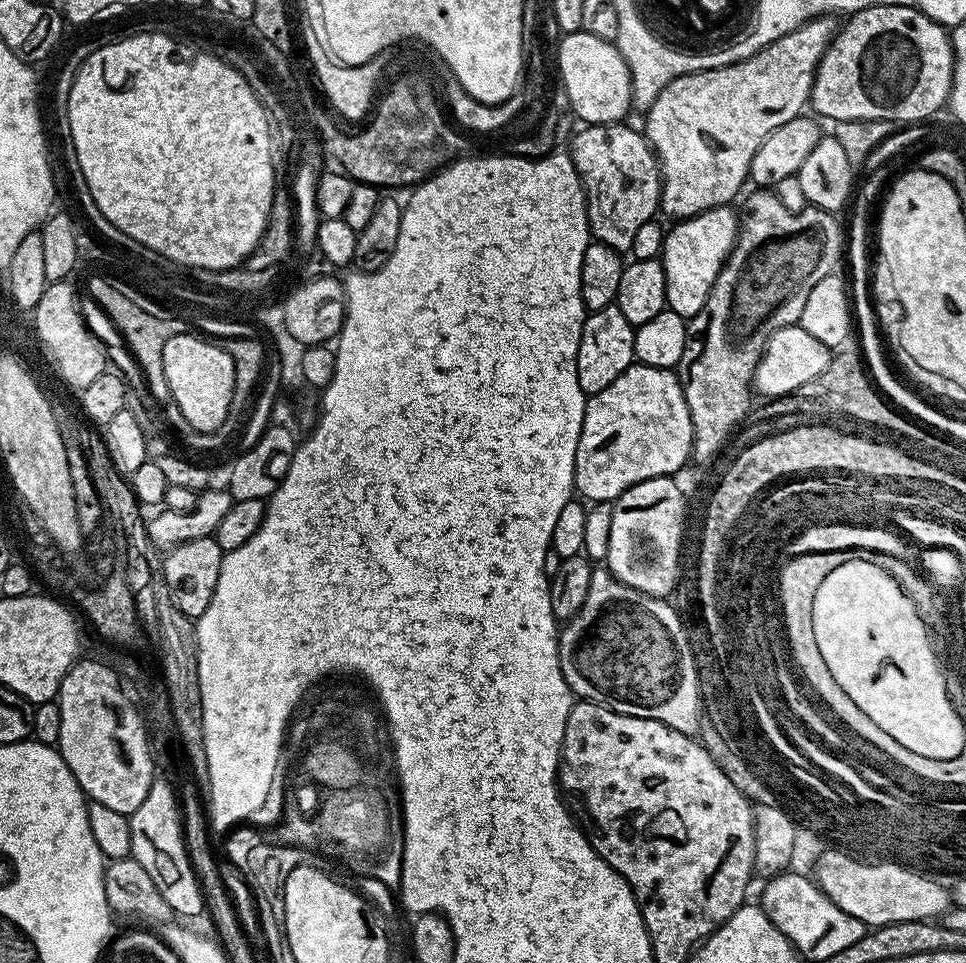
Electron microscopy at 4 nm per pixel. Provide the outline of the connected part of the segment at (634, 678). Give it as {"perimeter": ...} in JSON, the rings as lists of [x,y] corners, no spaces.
{"perimeter":[[[604,566],[593,567],[586,602],[582,602],[578,614],[574,614],[559,629],[560,665],[568,687],[580,700],[605,704],[618,714],[657,720],[682,734],[696,736],[700,724],[702,728],[700,683],[696,677],[696,663],[684,630],[684,620],[667,603],[667,599],[648,596],[624,585]]]}

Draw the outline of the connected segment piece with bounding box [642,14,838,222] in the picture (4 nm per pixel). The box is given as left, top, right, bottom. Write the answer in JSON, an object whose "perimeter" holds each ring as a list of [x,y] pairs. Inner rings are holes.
{"perimeter":[[[825,14],[817,16],[814,20],[807,20],[802,26],[798,26],[798,30],[794,30],[790,34],[786,34],[782,38],[778,38],[773,44],[768,44],[764,48],[760,48],[750,58],[739,60],[736,64],[727,64],[721,68],[706,68],[703,72],[687,72],[685,76],[674,78],[662,90],[662,94],[658,94],[658,98],[654,102],[654,106],[646,109],[648,121],[642,125],[642,131],[648,138],[652,151],[656,154],[656,160],[660,164],[660,206],[663,215],[673,216],[673,221],[689,220],[691,216],[702,214],[711,208],[722,208],[733,203],[732,199],[736,195],[741,195],[740,187],[743,186],[744,180],[749,179],[748,171],[754,162],[754,154],[758,154],[758,146],[762,146],[762,142],[766,142],[766,138],[778,126],[782,126],[782,122],[790,122],[790,118],[801,115],[805,111],[806,105],[809,103],[812,95],[812,78],[816,74],[816,68],[820,65],[822,54],[828,48],[829,42],[838,31],[837,21],[832,21],[831,15]]]}

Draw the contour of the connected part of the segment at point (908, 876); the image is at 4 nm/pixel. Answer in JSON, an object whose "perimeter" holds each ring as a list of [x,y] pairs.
{"perimeter":[[[825,850],[822,853],[814,867],[814,879],[820,885],[820,889],[828,895],[830,902],[834,902],[834,906],[846,910],[846,914],[858,918],[866,926],[875,929],[881,928],[885,924],[904,923],[911,920],[931,921],[933,918],[943,917],[944,913],[948,911],[950,892],[947,887],[943,888],[939,884],[941,882],[939,879],[896,864],[855,861],[854,858],[848,856],[846,851],[833,851]]]}

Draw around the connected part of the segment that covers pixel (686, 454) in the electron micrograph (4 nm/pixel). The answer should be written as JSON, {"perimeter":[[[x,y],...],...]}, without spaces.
{"perimeter":[[[634,362],[625,372],[618,374],[618,378],[614,378],[614,382],[610,382],[610,386],[606,386],[606,390],[597,392],[595,396],[587,397],[584,405],[584,421],[582,422],[582,430],[580,431],[580,441],[578,442],[578,450],[576,451],[576,482],[574,488],[585,501],[613,502],[624,491],[630,490],[636,483],[646,482],[647,479],[654,479],[659,476],[675,477],[677,475],[676,471],[687,460],[690,460],[691,456],[692,419],[690,418],[690,410],[686,406],[684,395],[680,389],[680,381],[677,373],[666,368],[655,368],[654,366],[646,366],[645,364]]]}

